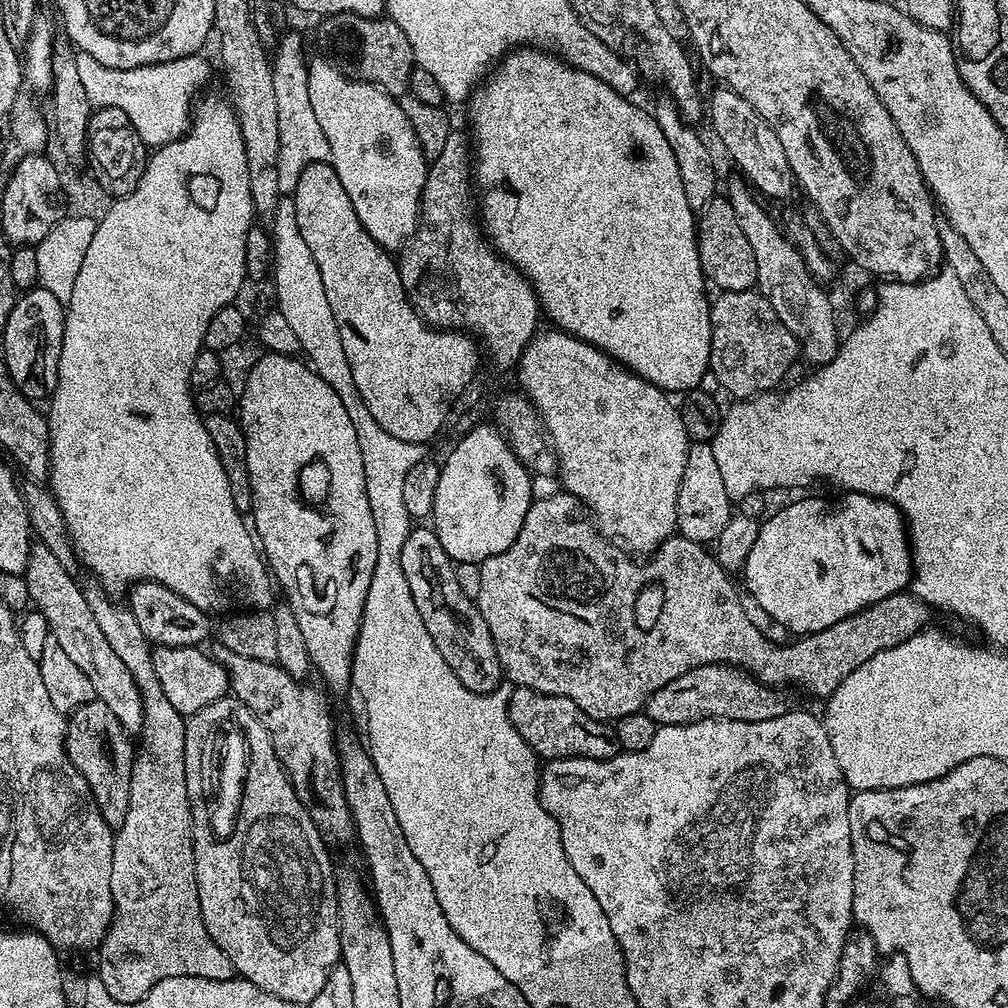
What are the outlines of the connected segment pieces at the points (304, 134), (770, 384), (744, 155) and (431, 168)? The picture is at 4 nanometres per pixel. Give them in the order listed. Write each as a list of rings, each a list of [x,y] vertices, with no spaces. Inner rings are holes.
[[[288,32],[280,40],[272,56],[274,95],[278,98],[278,190],[282,194],[295,193],[302,170],[311,164],[323,164],[330,157],[330,142],[318,126],[314,106],[310,104],[308,85],[309,57],[304,54],[304,40],[298,32]]]
[[[759,291],[720,292],[710,304],[711,375],[732,395],[732,398],[751,398],[761,392],[779,389],[784,375],[800,356],[800,344],[796,336],[774,314],[774,306]]]
[[[716,86],[712,97],[707,97],[706,116],[709,121],[712,119],[712,128],[721,146],[728,151],[729,158],[740,167],[739,175],[761,197],[769,196],[772,200],[791,198],[792,188],[794,192],[797,182],[792,177],[786,150],[782,150],[782,142],[778,142],[778,134],[774,134],[772,127],[757,114],[750,102],[746,102],[746,98],[742,98],[733,88]]]
[[[452,130],[446,146],[429,163],[420,195],[420,223],[408,243],[399,249],[398,267],[412,309],[425,324],[436,330],[463,330],[475,334],[487,363],[488,360],[492,363],[494,371],[504,372],[519,365],[525,346],[537,335],[536,323],[542,320],[542,309],[532,283],[488,243],[478,223],[478,208],[474,203],[474,148],[469,137],[465,133],[464,136]]]

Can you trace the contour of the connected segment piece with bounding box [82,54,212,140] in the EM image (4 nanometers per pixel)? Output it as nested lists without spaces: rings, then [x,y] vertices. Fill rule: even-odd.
[[[197,54],[171,60],[165,64],[147,64],[137,68],[127,68],[118,70],[117,68],[107,68],[102,66],[94,58],[84,56],[82,60],[82,71],[84,73],[84,85],[88,100],[93,109],[106,107],[117,107],[130,118],[130,122],[172,122],[172,140],[178,140],[188,131],[194,120],[194,103],[192,99],[196,96],[196,91],[203,86],[211,74],[212,68],[203,60],[203,55]]]

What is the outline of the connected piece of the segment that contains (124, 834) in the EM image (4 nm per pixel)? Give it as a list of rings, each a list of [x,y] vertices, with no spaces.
[[[90,586],[84,588],[86,602],[90,602],[90,611],[98,621],[102,634],[106,634],[106,642],[118,658],[126,665],[126,670],[134,674],[134,682],[138,686],[138,694],[142,698],[144,711],[144,752],[148,760],[137,759],[132,766],[132,782],[130,784],[130,806],[126,810],[126,822],[115,829],[114,858],[110,870],[110,890],[114,898],[116,911],[112,925],[108,928],[104,940],[98,945],[100,952],[100,969],[98,975],[102,986],[118,1002],[128,1005],[138,1002],[158,986],[166,978],[210,978],[211,980],[231,980],[234,969],[230,958],[212,941],[206,926],[202,922],[202,910],[198,902],[198,886],[196,885],[196,863],[194,862],[194,846],[192,845],[192,807],[188,801],[186,778],[189,769],[184,769],[186,753],[186,717],[166,698],[162,690],[162,682],[154,672],[153,645],[148,643],[146,634],[138,622],[134,622],[134,614],[123,603],[112,604],[113,597],[103,587]]]

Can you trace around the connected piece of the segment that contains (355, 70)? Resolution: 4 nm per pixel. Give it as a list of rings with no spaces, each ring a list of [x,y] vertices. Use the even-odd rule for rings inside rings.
[[[354,12],[325,15],[316,28],[319,55],[331,60],[345,76],[384,89],[389,96],[400,98],[408,92],[414,67],[412,47],[406,34],[391,18],[360,17]]]

